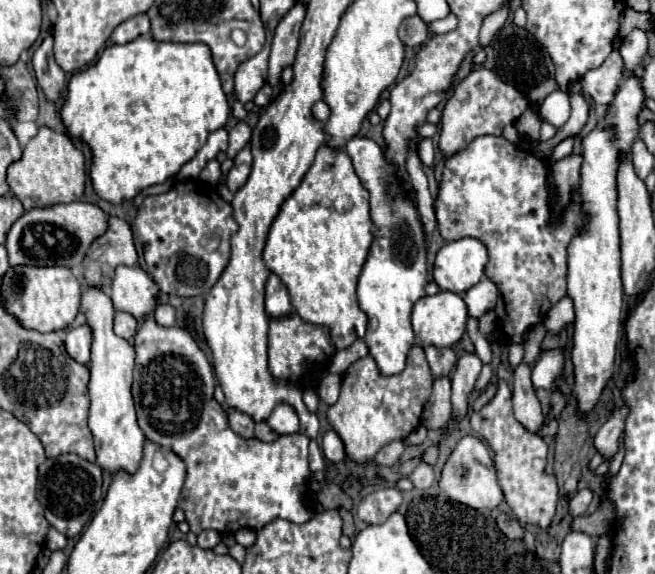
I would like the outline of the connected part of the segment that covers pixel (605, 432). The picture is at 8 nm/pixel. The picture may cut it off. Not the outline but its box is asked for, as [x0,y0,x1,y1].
[594,403,628,459]

